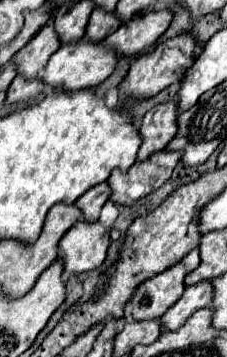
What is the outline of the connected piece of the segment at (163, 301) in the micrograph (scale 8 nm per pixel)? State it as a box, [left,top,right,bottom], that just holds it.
[132,249,200,321]

